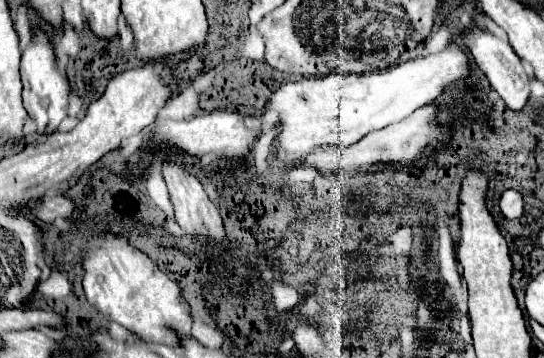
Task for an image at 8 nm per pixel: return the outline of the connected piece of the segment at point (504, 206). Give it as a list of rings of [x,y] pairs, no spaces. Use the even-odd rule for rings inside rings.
[[[514,189],[504,191],[504,195],[500,199],[500,209],[502,209],[504,217],[508,217],[508,219],[522,217],[524,215],[524,199],[522,199],[522,193],[518,193]]]

